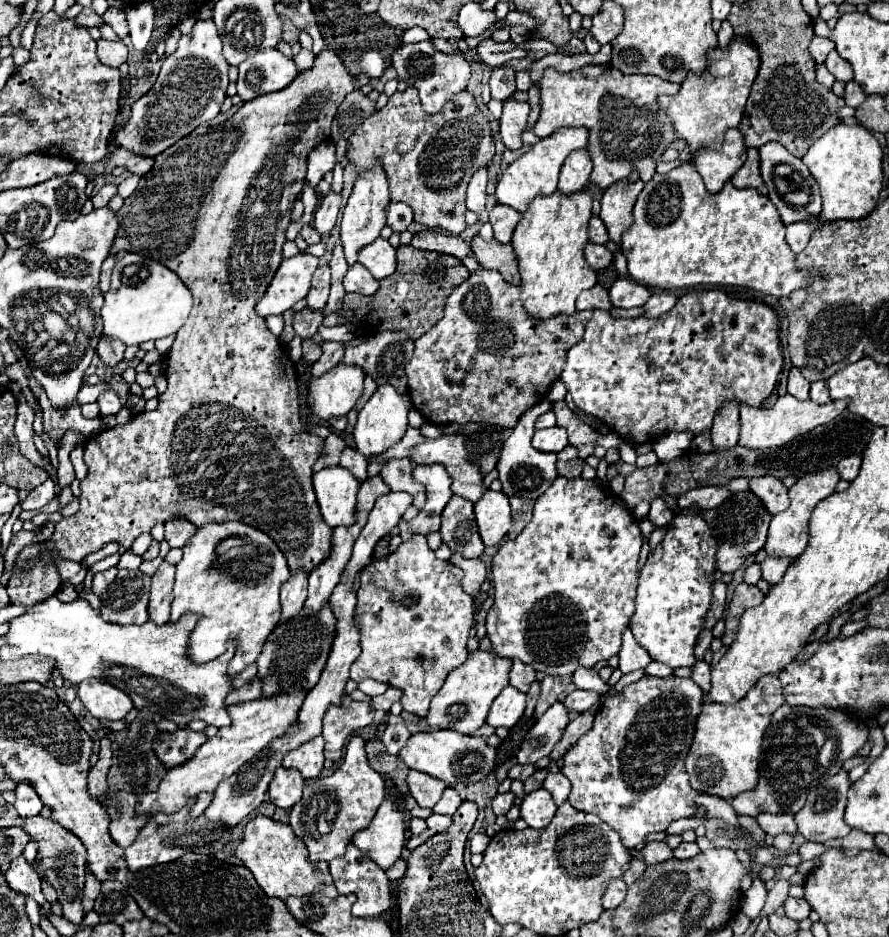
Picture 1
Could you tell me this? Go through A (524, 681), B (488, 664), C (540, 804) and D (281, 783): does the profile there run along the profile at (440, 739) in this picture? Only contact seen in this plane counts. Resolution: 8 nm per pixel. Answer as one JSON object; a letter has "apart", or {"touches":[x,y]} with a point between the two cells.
{"A":"apart","B":{"touches":[453,730]},"C":"apart","D":"apart"}

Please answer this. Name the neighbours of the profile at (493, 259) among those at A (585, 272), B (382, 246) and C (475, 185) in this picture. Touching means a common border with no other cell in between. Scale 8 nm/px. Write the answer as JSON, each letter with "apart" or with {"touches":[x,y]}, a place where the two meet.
{"A":{"touches":[517,263]},"B":"apart","C":"apart"}

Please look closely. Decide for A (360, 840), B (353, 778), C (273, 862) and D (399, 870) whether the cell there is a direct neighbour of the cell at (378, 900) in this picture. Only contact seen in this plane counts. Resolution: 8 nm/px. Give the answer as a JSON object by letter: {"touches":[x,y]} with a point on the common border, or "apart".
{"A":{"touches":[368,856]},"B":{"touches":[342,855]},"C":{"touches":[332,879]},"D":{"touches":[387,876]}}

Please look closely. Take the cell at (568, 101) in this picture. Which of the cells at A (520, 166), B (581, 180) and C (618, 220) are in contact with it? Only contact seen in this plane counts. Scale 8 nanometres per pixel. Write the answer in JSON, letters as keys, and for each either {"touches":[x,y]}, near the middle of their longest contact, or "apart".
{"A":{"touches":[570,127]},"B":{"touches":[592,163]},"C":{"touches":[615,182]}}

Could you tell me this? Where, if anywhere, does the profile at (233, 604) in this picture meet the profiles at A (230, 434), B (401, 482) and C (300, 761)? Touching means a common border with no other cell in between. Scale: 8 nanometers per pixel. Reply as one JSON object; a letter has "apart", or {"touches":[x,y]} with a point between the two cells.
{"A":{"touches":[260,530]},"B":"apart","C":"apart"}

